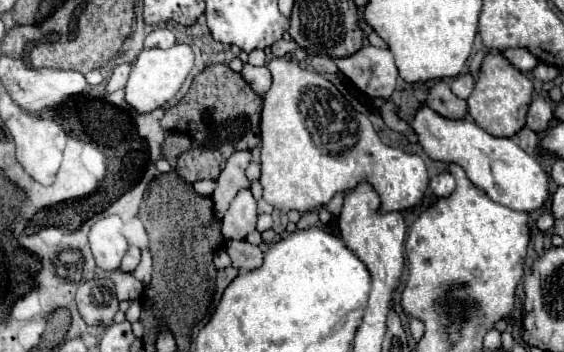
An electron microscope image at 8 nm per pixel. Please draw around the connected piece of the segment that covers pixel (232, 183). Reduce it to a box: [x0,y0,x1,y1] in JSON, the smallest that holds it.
[211,151,251,219]

